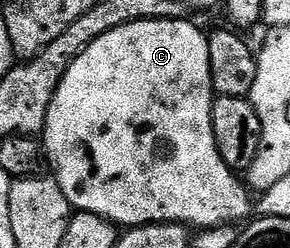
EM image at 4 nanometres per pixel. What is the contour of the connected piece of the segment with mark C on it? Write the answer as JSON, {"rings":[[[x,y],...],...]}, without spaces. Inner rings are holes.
{"rings":[[[176,16],[152,18],[151,20],[128,22],[99,36],[99,40],[92,42],[67,68],[67,72],[51,100],[51,108],[47,112],[43,131],[43,150],[47,155],[48,165],[49,162],[53,165],[52,173],[63,188],[69,205],[77,212],[98,214],[100,218],[106,218],[108,222],[121,228],[151,226],[154,222],[180,222],[189,228],[194,228],[193,226],[225,226],[228,222],[242,221],[241,223],[244,223],[250,217],[250,215],[248,216],[250,191],[242,179],[242,183],[237,179],[240,177],[235,173],[233,167],[221,158],[213,131],[214,97],[209,40],[206,31],[201,31],[195,23],[184,22],[183,19],[176,18]]]}

